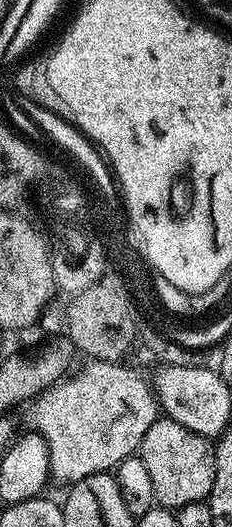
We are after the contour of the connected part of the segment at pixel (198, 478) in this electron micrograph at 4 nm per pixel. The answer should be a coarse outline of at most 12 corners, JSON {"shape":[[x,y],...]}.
{"shape":[[167,417],[138,458],[161,507],[212,494],[213,440]]}

